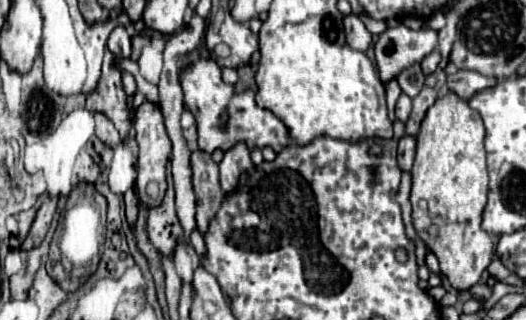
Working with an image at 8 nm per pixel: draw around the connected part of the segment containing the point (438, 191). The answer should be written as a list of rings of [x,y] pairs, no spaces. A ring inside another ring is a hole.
[[[447,92],[427,110],[417,134],[417,156],[411,168],[413,226],[425,246],[439,258],[441,274],[457,290],[467,290],[477,284],[493,260],[493,240],[481,228],[481,216],[487,204],[485,134],[481,116],[467,100],[455,96],[455,92]],[[431,226],[439,228],[437,238],[429,234]]]

